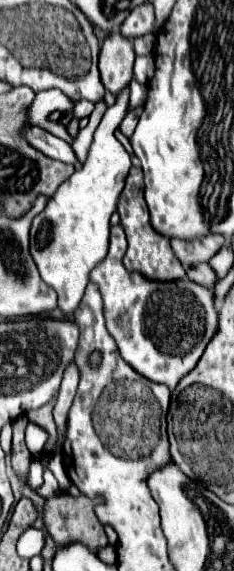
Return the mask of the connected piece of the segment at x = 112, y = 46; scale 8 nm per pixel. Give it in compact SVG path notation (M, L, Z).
M113 32L101 46L99 54L99 72L103 86L117 94L121 88L127 88L133 80L133 44L121 32Z

